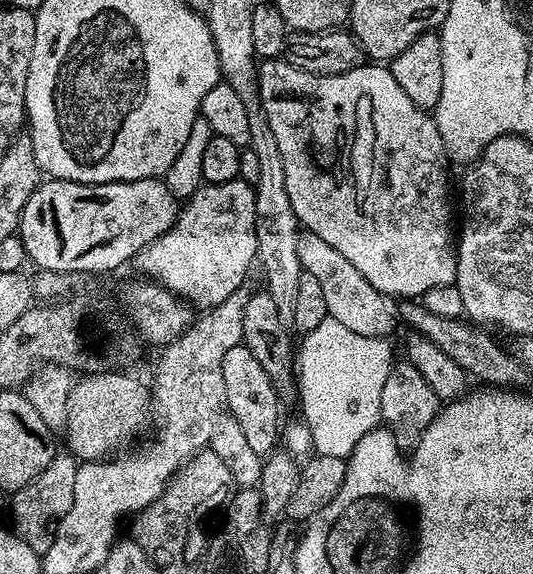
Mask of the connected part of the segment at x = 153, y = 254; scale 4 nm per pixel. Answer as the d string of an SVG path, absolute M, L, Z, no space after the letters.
M244 179L228 181L222 185L202 184L201 188L184 202L177 214L177 222L162 237L155 239L135 258L135 266L146 273L150 282L169 290L174 297L204 311L226 301L236 289L246 284L249 268L254 268L257 256L255 239L254 186Z

